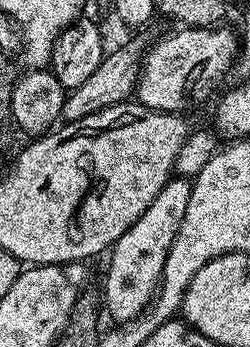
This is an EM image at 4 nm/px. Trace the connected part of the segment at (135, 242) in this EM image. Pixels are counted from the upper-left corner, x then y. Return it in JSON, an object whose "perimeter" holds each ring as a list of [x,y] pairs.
{"perimeter":[[[172,177],[167,184],[153,197],[153,205],[121,233],[114,247],[110,248],[111,260],[107,263],[107,280],[103,283],[103,299],[107,302],[107,311],[115,318],[116,324],[135,319],[151,303],[151,298],[159,289],[161,269],[165,267],[165,257],[169,257],[169,249],[173,245],[173,237],[177,237],[177,229],[181,225],[181,217],[185,217],[185,209],[189,206],[189,193],[192,180]]]}

